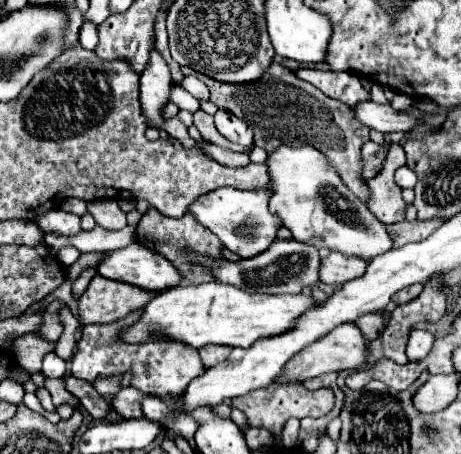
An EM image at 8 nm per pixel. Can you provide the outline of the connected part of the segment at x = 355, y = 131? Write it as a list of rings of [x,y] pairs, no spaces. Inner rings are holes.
[[[272,63],[260,81],[248,85],[228,85],[206,75],[198,75],[198,79],[204,81],[210,89],[210,101],[214,105],[218,105],[220,109],[228,109],[238,119],[252,125],[254,143],[258,143],[258,147],[262,147],[268,155],[280,145],[298,147],[304,143],[316,147],[320,153],[326,155],[328,163],[334,167],[340,179],[344,179],[344,185],[362,201],[366,201],[368,187],[360,179],[360,147],[370,139],[370,129],[352,115],[348,105],[336,99],[328,99],[320,89],[304,83],[302,79],[296,79],[290,69],[278,63]]]

